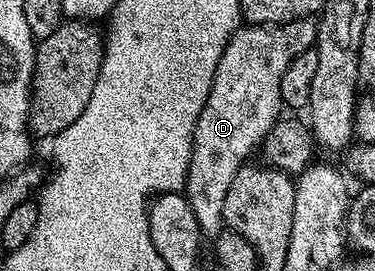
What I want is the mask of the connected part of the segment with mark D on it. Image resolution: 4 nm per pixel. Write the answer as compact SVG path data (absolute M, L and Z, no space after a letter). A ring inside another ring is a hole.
M311 17L274 25L243 25L231 34L231 39L225 45L225 53L221 53L209 97L197 117L185 188L187 200L193 209L193 217L197 217L197 225L204 236L215 237L224 230L223 210L225 197L229 197L229 185L233 185L233 177L237 177L239 170L250 160L247 158L254 151L256 154L260 150L273 125L279 122L279 110L284 110L285 107L281 97L281 77L285 77L285 69L289 69L293 57L314 48L316 30L316 20Z

